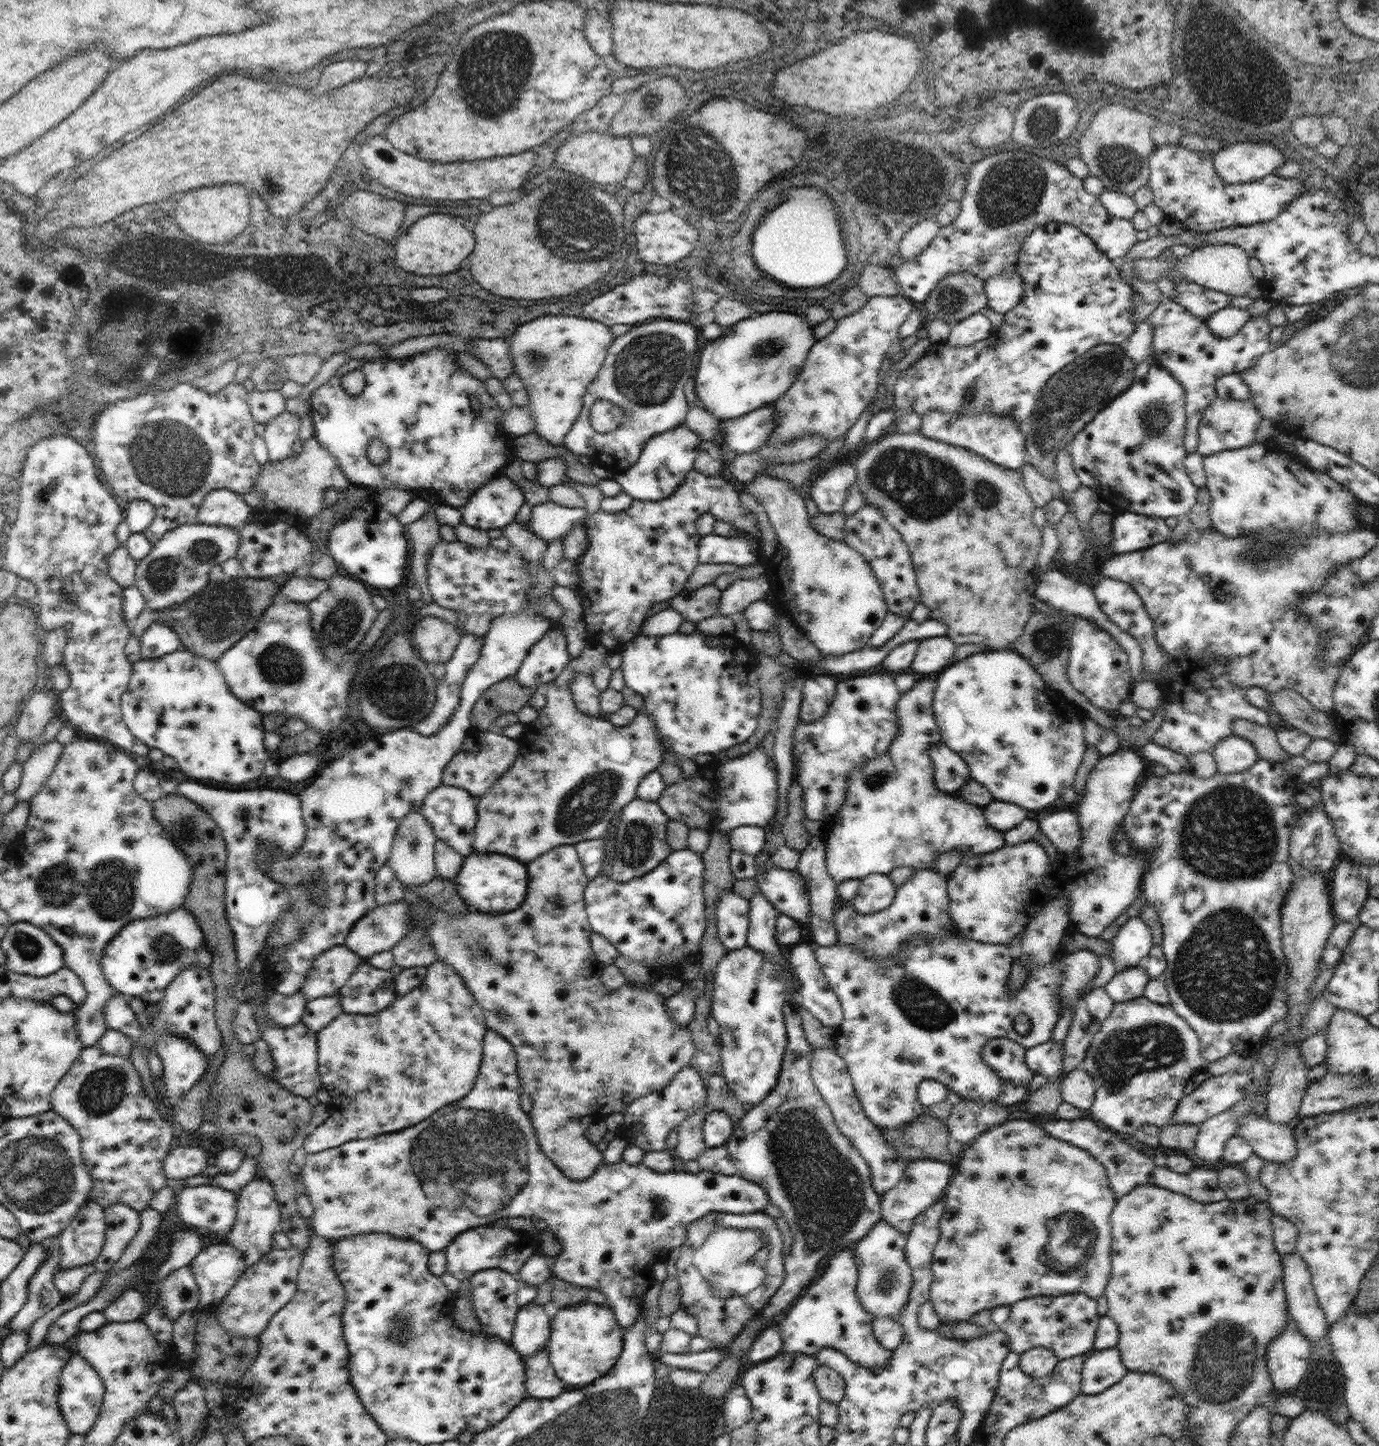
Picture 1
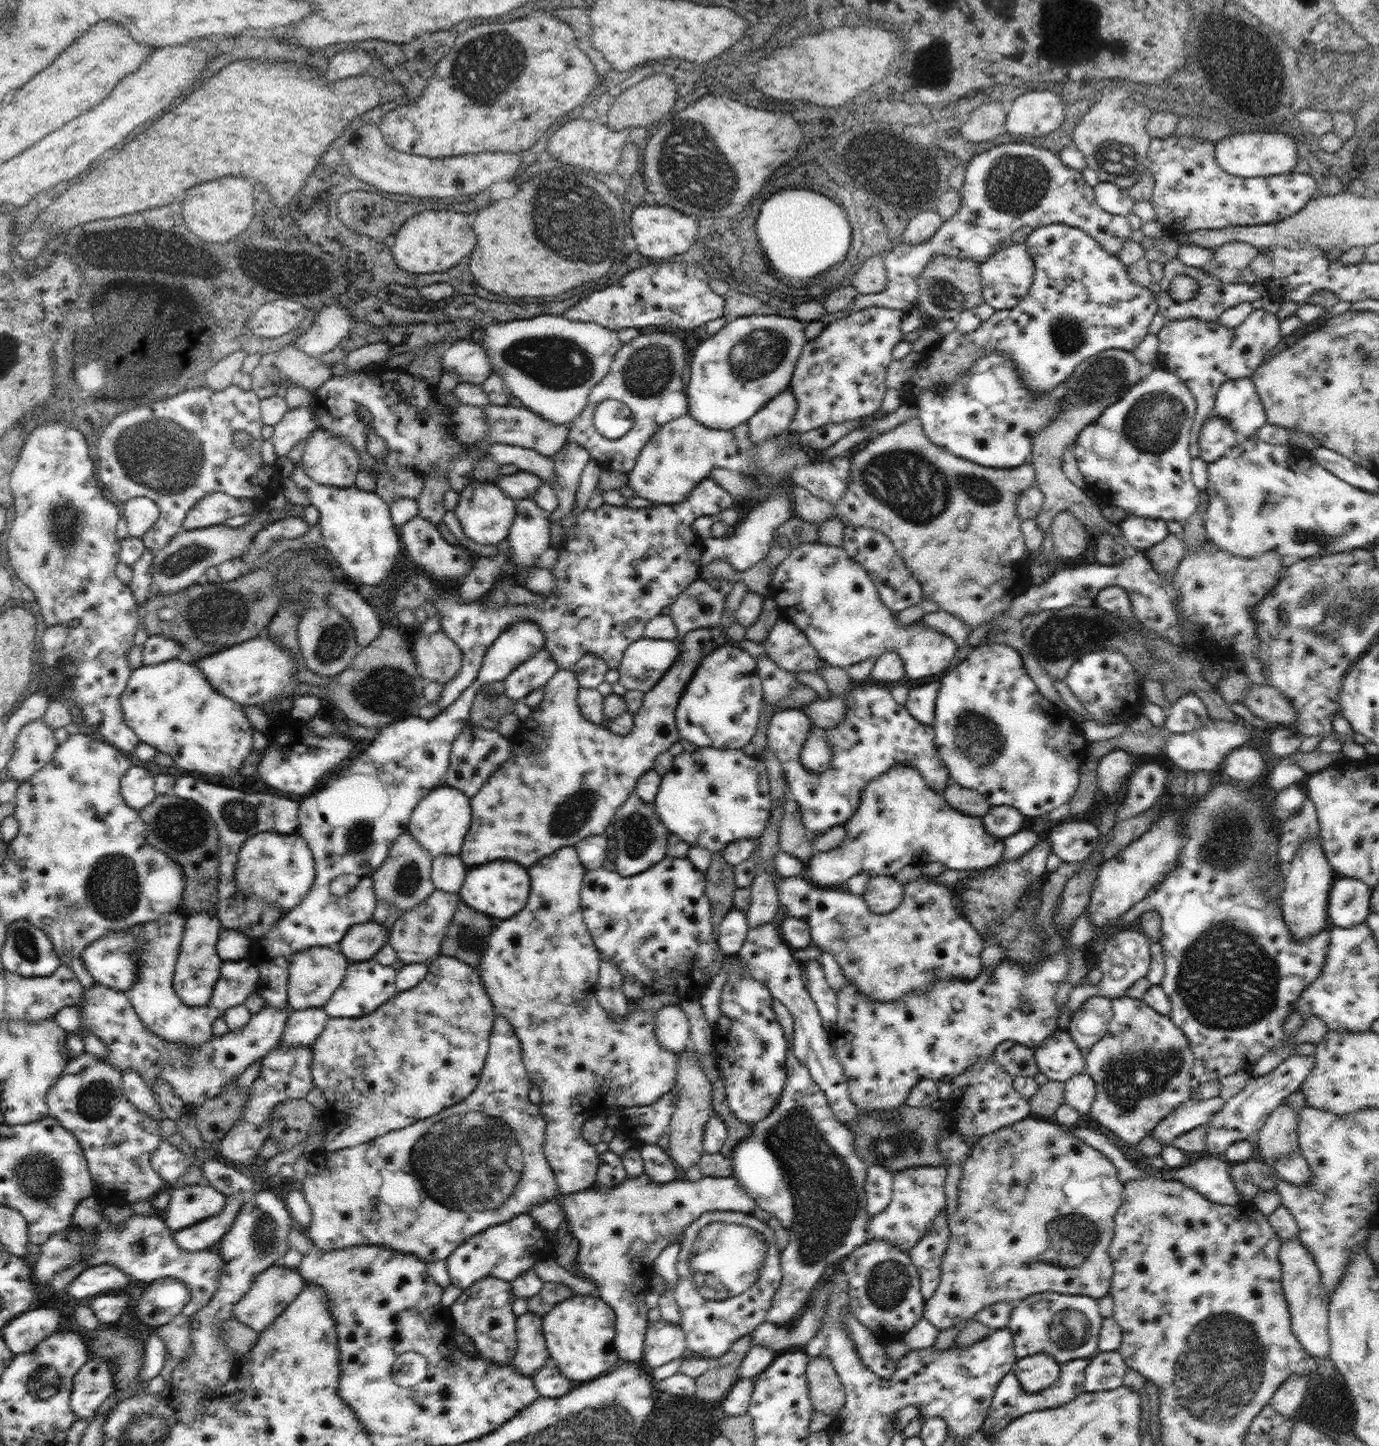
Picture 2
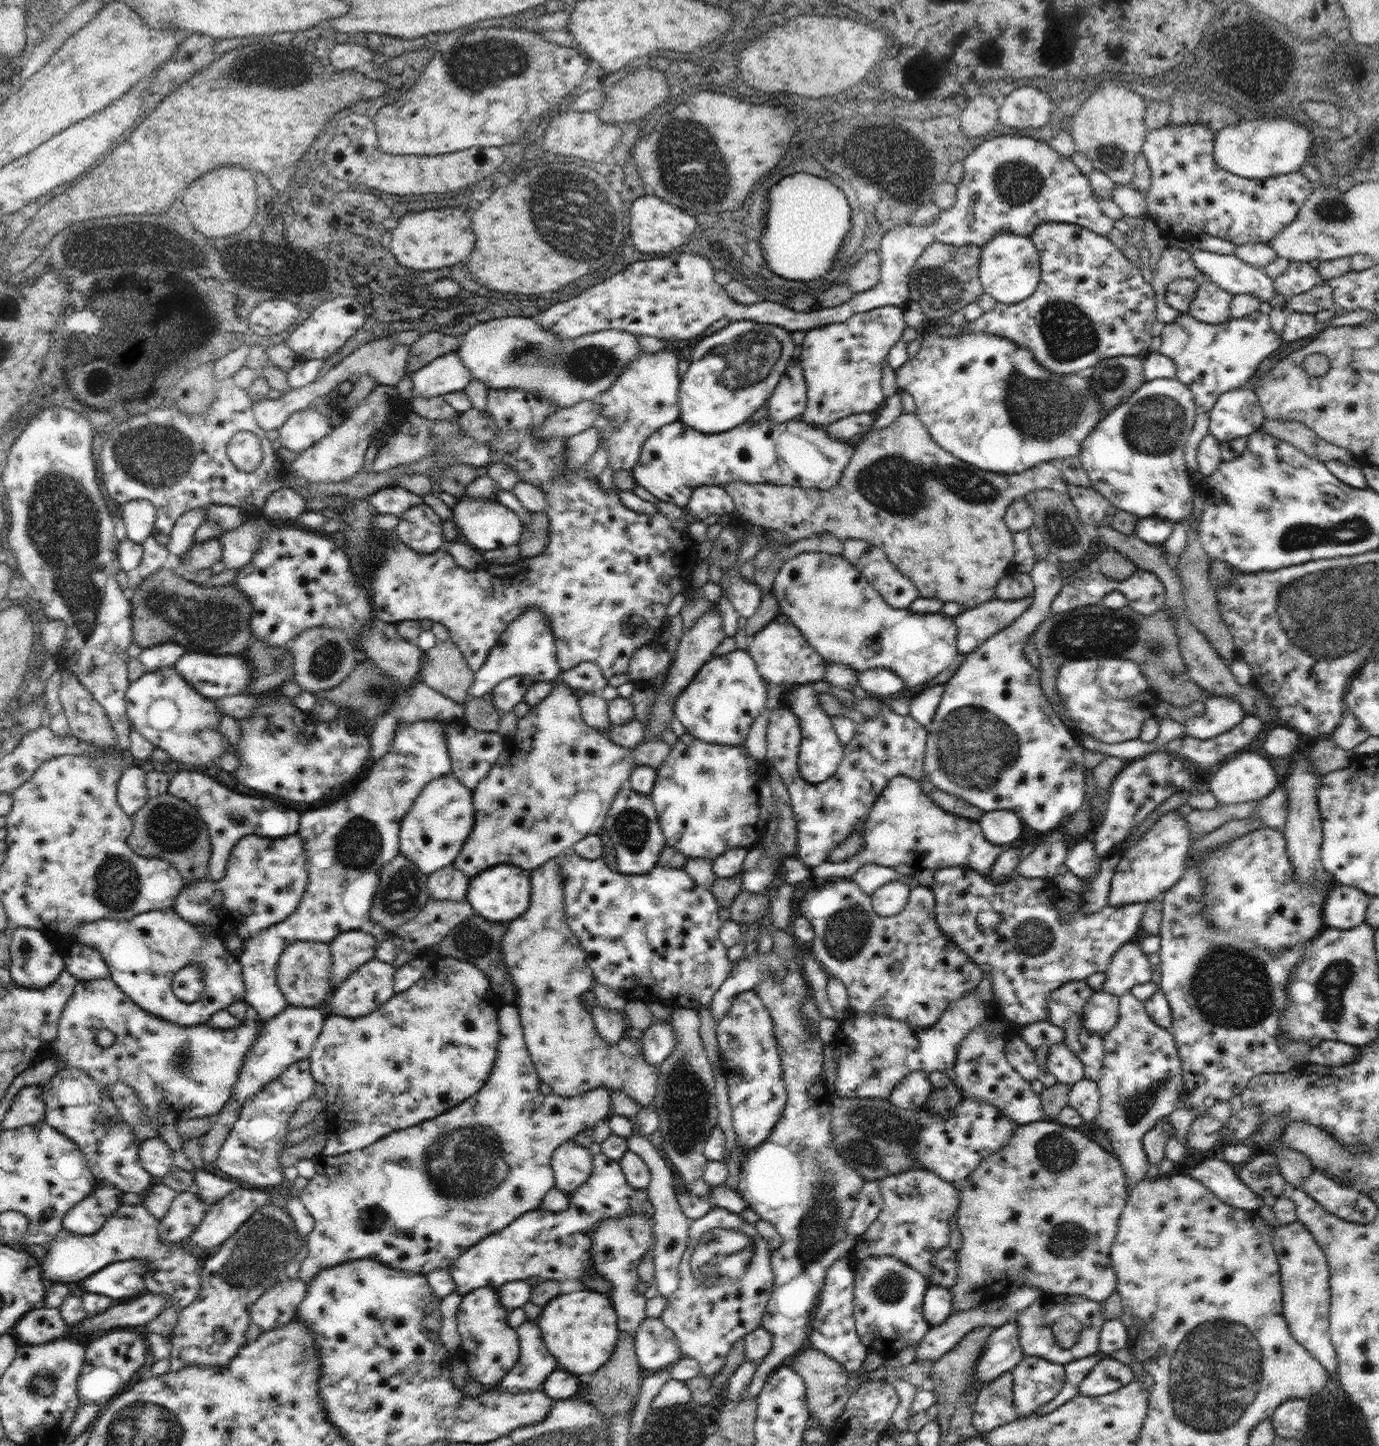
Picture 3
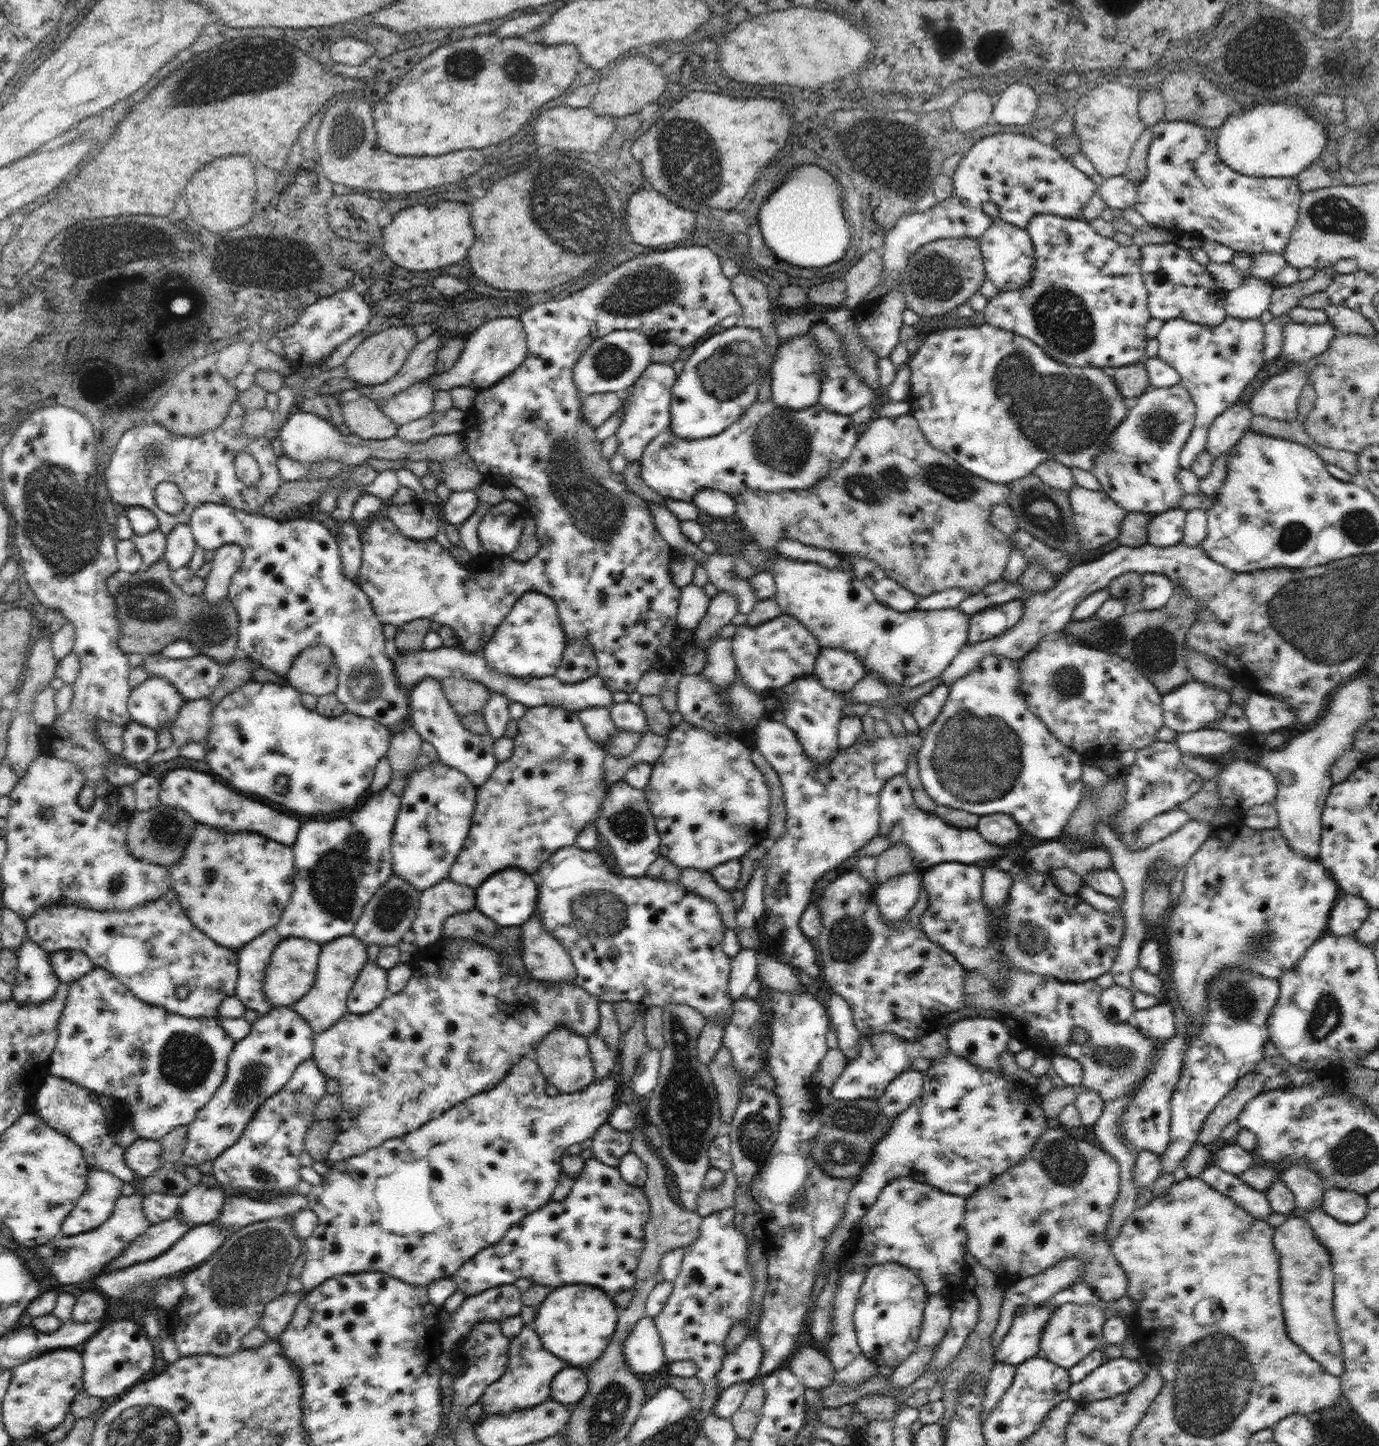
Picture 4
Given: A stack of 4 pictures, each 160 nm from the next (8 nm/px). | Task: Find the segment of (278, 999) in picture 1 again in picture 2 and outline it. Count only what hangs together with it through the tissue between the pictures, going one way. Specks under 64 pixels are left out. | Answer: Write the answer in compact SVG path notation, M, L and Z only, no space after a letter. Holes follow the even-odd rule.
M96 983L94 986L85 989L83 1001L79 1006L81 1018L87 1022L89 1032L98 1036L104 1044L107 1045L107 1053L104 1060L106 1063L115 1066L120 1072L125 1072L132 1068L140 1074L148 1087L152 1087L158 1079L166 1081L174 1093L180 1097L182 1103L186 1105L186 1110L193 1107L198 1109L204 1105L205 1101L210 1101L214 1097L218 1097L224 1089L224 1085L228 1085L230 1081L238 1078L238 1075L247 1069L250 1064L261 1060L273 1048L276 1048L280 1042L282 1031L286 1028L286 1019L289 1017L289 1008L274 1008L273 1006L265 1006L252 1015L252 1018L246 1023L241 1031L228 1031L225 1035L213 1035L210 1040L201 1042L197 1047L183 1049L182 1045L167 1041L165 1038L153 1033L147 1026L143 1025L141 1018L138 1018L130 999L124 991L114 990L105 984Z

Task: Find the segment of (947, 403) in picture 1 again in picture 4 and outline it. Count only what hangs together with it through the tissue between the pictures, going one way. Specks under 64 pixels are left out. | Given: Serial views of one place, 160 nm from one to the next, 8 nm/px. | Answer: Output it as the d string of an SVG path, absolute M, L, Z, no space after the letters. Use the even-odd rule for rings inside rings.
M1035 214L1026 229L1036 254L1032 278L1017 289L998 291L983 310L986 322L1029 338L1062 364L1102 369L1142 361L1149 339L1145 328L1151 314L1147 303L1148 291L1141 273L1139 249L1134 244L1122 246L1116 239L1098 234L1084 218Z

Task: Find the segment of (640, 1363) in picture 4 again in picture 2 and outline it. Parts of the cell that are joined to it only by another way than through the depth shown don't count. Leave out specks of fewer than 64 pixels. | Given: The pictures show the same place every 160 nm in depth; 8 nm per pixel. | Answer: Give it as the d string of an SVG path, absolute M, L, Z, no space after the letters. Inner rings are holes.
M662 1318L651 1321L645 1332L643 1364L658 1368L676 1359L682 1359L687 1350L684 1331Z

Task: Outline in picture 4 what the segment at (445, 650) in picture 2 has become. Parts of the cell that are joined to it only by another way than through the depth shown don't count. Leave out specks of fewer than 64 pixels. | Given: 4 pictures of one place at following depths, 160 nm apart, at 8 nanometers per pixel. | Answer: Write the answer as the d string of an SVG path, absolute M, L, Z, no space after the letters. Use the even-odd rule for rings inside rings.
M449 676L440 682L451 707L460 717L471 712L481 712L491 697L489 688L476 680Z

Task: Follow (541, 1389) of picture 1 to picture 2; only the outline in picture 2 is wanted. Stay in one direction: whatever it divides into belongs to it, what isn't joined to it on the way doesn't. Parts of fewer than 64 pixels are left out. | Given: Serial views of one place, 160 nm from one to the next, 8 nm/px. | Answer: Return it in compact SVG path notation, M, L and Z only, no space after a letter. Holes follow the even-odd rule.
M552 1357L532 1376L532 1380L539 1396L543 1397L560 1397L568 1394L574 1386L574 1382L560 1372L557 1362Z

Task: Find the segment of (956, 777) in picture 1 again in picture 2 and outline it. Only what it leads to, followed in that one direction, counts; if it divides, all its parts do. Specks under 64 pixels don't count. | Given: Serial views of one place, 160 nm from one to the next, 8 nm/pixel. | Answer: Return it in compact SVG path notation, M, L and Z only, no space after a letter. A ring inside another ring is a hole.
M856 683L846 695L846 718L826 736L831 741L833 759L822 774L810 772L800 760L800 751L810 736L813 725L801 709L782 709L769 718L767 747L782 763L790 796L800 807L804 828L812 834L843 825L857 811L863 788L899 762L913 764L926 784L942 793L952 780L948 769L937 755L932 725L922 725L906 708L898 704L890 690L875 684Z

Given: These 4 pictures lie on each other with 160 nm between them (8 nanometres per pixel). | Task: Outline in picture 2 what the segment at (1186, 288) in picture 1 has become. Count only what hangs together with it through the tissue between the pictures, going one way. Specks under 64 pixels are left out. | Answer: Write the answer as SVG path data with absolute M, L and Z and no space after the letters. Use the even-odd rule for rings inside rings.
M1177 256L1166 262L1164 265L1163 277L1159 282L1160 288L1157 292L1157 313L1160 313L1166 321L1188 318L1198 318L1204 321L1217 321L1220 319L1220 315L1225 311L1228 311L1232 306L1244 302L1252 303L1253 300L1262 298L1262 292L1255 290L1248 282L1242 281L1234 284L1221 282L1218 278L1212 276L1206 269L1188 266ZM1178 274L1184 274L1195 278L1199 285L1196 297L1187 303L1175 303L1168 295L1169 284L1175 276L1178 276Z

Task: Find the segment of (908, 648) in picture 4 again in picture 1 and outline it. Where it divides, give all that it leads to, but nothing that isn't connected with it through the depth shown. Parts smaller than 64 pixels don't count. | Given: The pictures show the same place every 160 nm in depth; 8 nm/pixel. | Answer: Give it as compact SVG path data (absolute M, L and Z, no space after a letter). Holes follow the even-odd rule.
M760 473L743 491L753 494L765 508L777 534L777 549L766 565L776 612L794 620L822 655L840 657L868 645L889 611L864 555L845 541L818 534L810 522L805 492L798 493L786 480ZM946 635L926 638L920 642L910 670L920 674L940 674L954 662L956 647L954 641Z

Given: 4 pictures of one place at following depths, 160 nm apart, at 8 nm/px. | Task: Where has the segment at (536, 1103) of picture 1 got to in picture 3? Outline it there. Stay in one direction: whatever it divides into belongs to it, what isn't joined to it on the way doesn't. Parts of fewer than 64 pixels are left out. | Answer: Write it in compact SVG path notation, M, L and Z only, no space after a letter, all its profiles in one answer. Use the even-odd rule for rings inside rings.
M563 855L551 858L548 862L545 862L542 866L534 869L530 872L531 876L531 899L528 910L521 914L520 917L512 920L507 927L507 930L503 934L502 939L502 954L504 957L504 964L506 964L509 975L513 980L513 984L516 990L516 996L514 997L512 1003L518 1009L521 1018L521 1027L523 1028L523 1037L525 1038L525 1043L530 1053L534 1069L541 1083L546 1083L552 1087L553 1094L558 1094L564 1098L574 1098L574 1096L582 1096L586 1094L588 1090L596 1090L596 1088L610 1088L612 1092L626 1092L630 1098L636 1100L638 1104L642 1107L648 1107L654 1102L656 1098L656 1088L658 1088L658 1076L660 1076L660 1068L658 1066L652 1066L647 1063L647 1060L643 1057L643 1040L641 1036L634 1038L633 1036L626 1035L620 1042L617 1042L614 1046L604 1042L602 1037L598 1034L597 1028L595 1027L594 1021L592 1020L592 1015L590 1010L587 1010L585 1004L581 1002L581 994L588 990L591 990L594 985L594 975L591 972L591 968L586 962L586 953L578 940L578 937L568 928L567 922L565 921L565 910L564 910L564 893L563 893L563 878L560 877L560 866L558 866L558 861L563 857ZM570 1139L554 1151L551 1163L555 1176L554 1186L571 1194L590 1176L593 1154L588 1148Z

